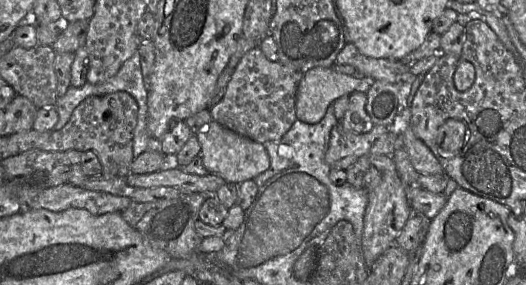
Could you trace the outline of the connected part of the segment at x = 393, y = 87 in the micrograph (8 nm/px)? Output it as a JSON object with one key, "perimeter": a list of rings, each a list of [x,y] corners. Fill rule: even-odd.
{"perimeter":[[[382,80],[373,82],[366,93],[366,112],[374,125],[383,125],[390,128],[397,114],[402,84]]]}

